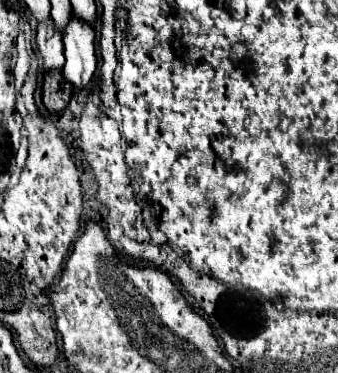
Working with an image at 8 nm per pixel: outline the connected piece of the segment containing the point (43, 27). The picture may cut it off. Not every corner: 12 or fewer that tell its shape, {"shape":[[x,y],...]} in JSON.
{"shape":[[53,22],[37,26],[45,70],[61,70],[63,42]]}

